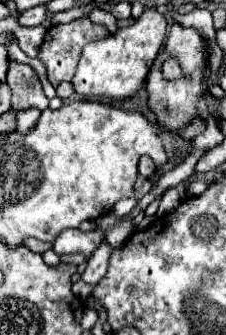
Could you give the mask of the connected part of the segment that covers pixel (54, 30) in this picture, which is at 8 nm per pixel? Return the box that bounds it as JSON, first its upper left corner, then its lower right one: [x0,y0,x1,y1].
[38,17,108,87]

